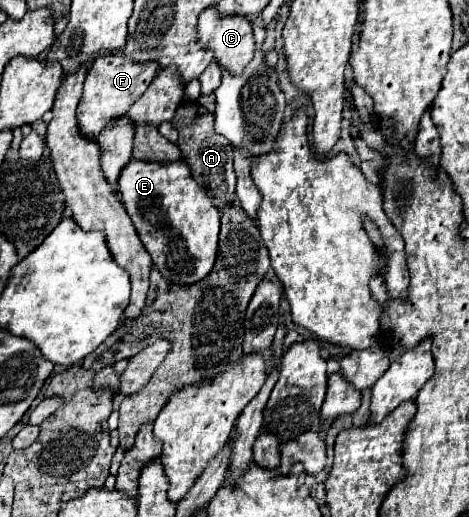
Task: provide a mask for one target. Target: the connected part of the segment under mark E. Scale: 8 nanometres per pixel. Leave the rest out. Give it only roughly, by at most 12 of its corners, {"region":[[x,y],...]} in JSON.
{"region":[[130,161],[118,191],[162,277],[212,271],[220,215],[186,161]]}

